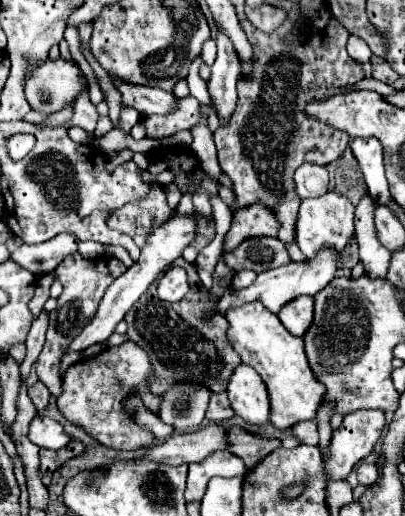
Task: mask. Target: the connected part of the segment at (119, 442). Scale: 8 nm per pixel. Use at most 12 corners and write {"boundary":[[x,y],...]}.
{"boundary":[[124,342],[76,362],[58,410],[114,450],[154,436],[122,410],[130,394],[158,408],[150,360]]}

